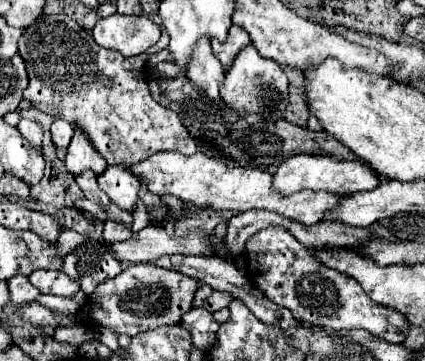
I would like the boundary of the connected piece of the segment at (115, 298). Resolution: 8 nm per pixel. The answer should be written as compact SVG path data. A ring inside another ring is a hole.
M131 263L115 279L107 279L97 285L95 293L87 299L83 307L83 321L87 317L95 325L109 327L113 333L135 337L137 333L157 329L163 325L177 325L181 315L191 309L193 295L197 291L197 281L185 277L171 269L161 269L147 263Z

